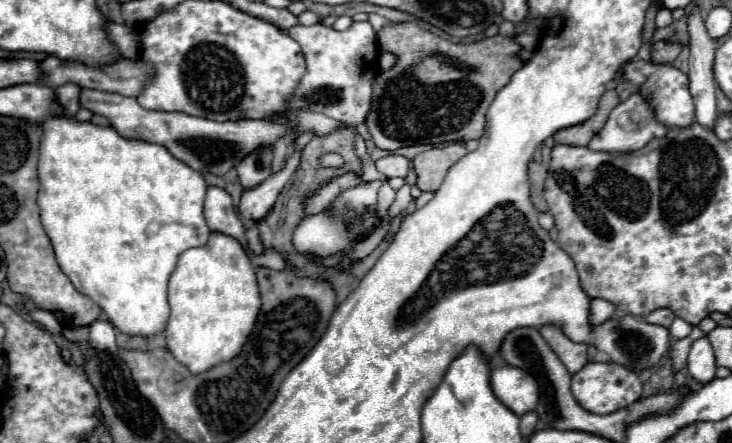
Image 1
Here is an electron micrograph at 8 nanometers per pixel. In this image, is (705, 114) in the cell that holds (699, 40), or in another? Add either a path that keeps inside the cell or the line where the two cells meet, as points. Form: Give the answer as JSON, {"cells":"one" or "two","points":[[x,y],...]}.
{"cells":"one","points":[[708,95]]}

